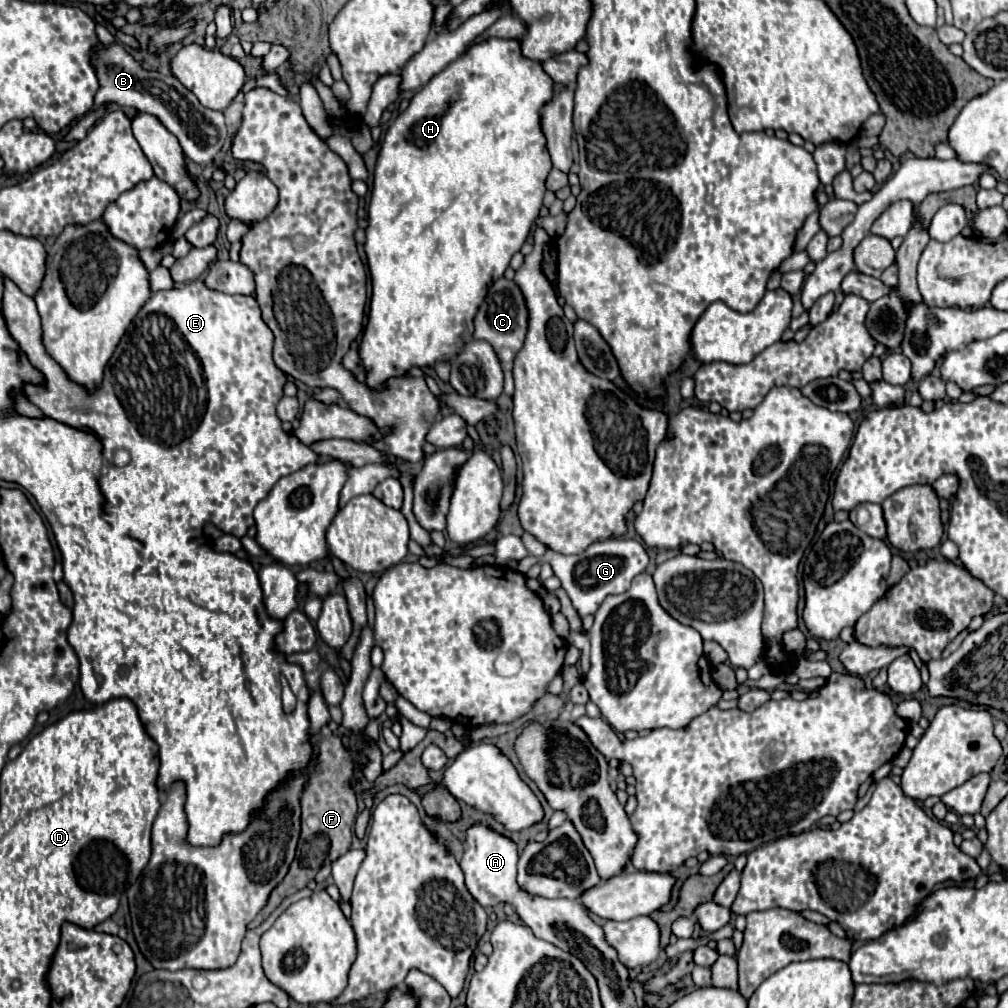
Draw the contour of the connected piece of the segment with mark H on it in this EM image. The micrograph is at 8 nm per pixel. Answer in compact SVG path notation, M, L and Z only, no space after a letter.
M488 38L484 42L472 44L462 56L450 62L440 74L436 74L426 86L422 86L410 100L410 106L398 114L398 118L390 124L388 132L380 142L380 152L374 170L374 188L368 208L368 228L366 228L366 244L364 250L368 254L368 268L372 278L372 298L370 298L370 314L368 324L362 334L360 344L360 360L368 370L366 384L374 390L380 390L390 376L404 376L412 366L424 368L434 366L440 358L454 358L466 340L472 338L472 320L480 302L488 292L488 284L504 276L504 270L510 264L512 254L516 254L526 242L528 234L538 218L543 206L546 192L546 176L552 170L552 162L546 150L546 138L540 126L540 108L552 100L554 82L544 74L542 62L532 62L520 54L520 40L512 38Z

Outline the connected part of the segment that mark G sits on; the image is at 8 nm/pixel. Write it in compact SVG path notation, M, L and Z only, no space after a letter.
M608 538L608 540L600 540L594 542L592 546L588 546L588 550L584 550L582 554L556 554L554 550L546 550L546 554L534 559L528 563L528 556L518 563L518 571L527 574L528 569L534 564L550 562L554 574L560 578L562 588L566 590L566 594L570 596L574 608L578 610L578 614L584 618L586 614L594 614L598 610L598 606L604 602L604 598L608 594L622 594L628 590L630 582L634 576L638 576L640 572L646 570L648 566L648 554L644 550L644 546L632 538Z

